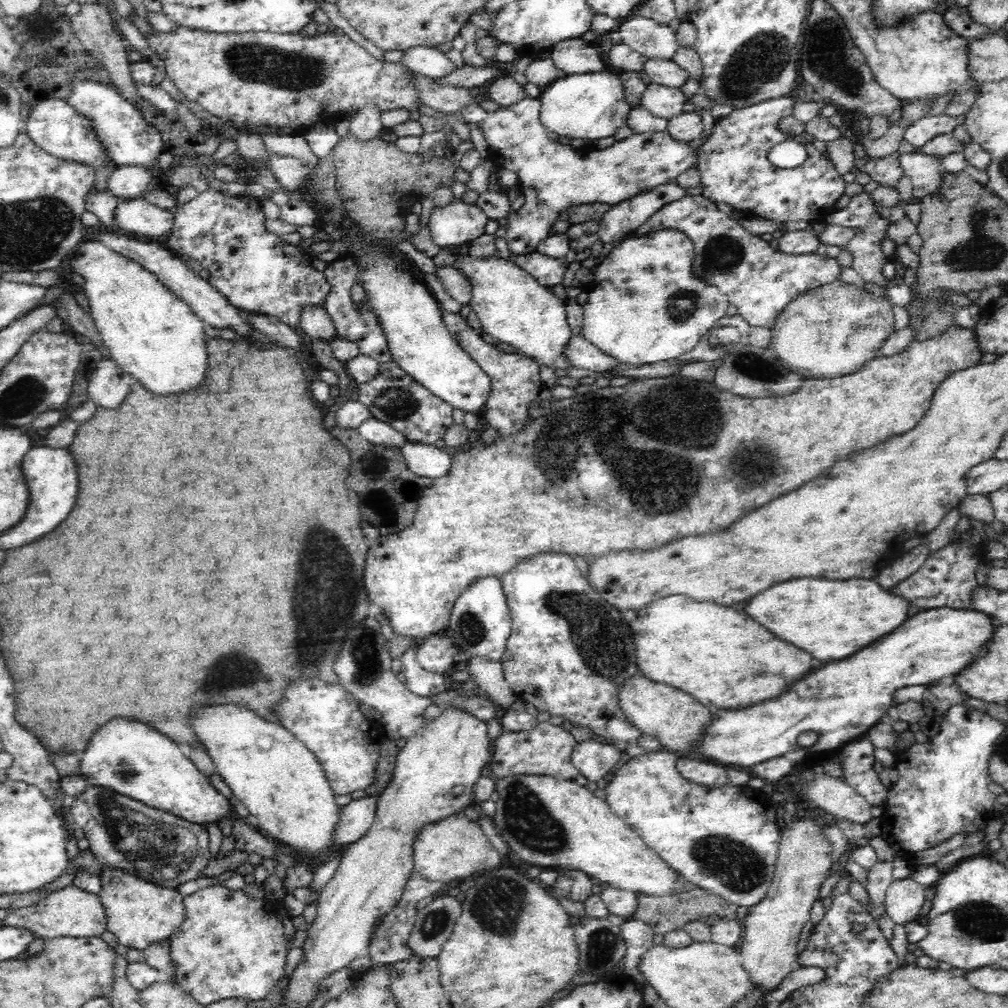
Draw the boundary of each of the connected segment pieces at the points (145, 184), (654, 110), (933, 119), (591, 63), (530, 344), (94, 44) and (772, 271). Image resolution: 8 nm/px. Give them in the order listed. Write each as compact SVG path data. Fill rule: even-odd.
M124 165L116 167L107 180L107 189L118 200L140 198L153 185L154 173L144 165Z
M650 83L647 84L646 92L643 94L641 106L653 116L670 120L683 114L683 106L687 102L680 87Z
M944 114L922 118L916 124L912 124L904 134L904 140L913 144L916 149L922 148L930 140L944 134L950 134L956 127L956 119Z
M582 38L567 39L552 46L550 58L566 75L614 71L595 44L588 44Z
M465 248L451 252L454 253L452 268L465 276L471 286L468 306L477 314L486 334L496 338L505 348L536 359L540 366L552 370L570 368L563 357L564 345L572 337L565 302L554 295L551 288L538 283L514 261L514 257L474 256Z
M98 2L80 3L80 10L71 17L71 26L87 51L90 51L90 54L94 55L104 65L106 72L110 73L110 77L116 81L118 92L137 105L137 108L140 108L138 106L140 95L138 95L135 82L130 74L130 62L126 59L129 42L114 28L114 22L112 21L112 16L110 16L108 6L106 4L98 4Z
M701 194L695 196L684 195L678 200L673 200L659 208L652 216L648 217L636 230L635 235L641 235L658 229L670 229L683 232L692 240L695 249L694 271L704 277L706 281L720 287L726 293L730 304L738 308L738 314L750 327L764 327L769 329L773 320L781 310L795 297L805 292L814 290L823 284L828 284L837 279L839 268L837 259L812 255L794 256L784 255L780 250L770 247L760 235L753 235L748 229L742 227L730 214L724 213L715 202L704 198Z

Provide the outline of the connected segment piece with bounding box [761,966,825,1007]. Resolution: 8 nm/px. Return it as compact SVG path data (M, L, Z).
M808 966L808 967L799 967L782 980L781 988L778 988L778 991L771 993L766 1001L762 1001L761 1006L765 1007L767 1004L773 1001L778 1001L782 1003L788 996L791 996L794 992L804 989L806 987L813 986L813 984L818 984L824 976L822 969Z

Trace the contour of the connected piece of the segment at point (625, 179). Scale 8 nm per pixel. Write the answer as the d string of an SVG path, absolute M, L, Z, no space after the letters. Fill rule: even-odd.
M526 98L510 107L500 107L496 112L487 112L478 102L472 99L460 110L462 120L482 130L482 136L488 144L490 158L497 168L506 168L518 175L520 188L526 196L526 206L514 211L508 220L505 238L513 256L537 252L538 244L543 238L553 233L552 224L558 220L559 212L564 207L578 206L586 203L598 203L614 206L622 200L636 196L639 192L654 188L658 184L676 181L677 176L690 166L694 166L695 144L676 140L667 131L660 133L632 134L624 139L616 140L607 148L591 148L588 152L577 152L564 140L552 140L546 135L547 130L540 120L539 98Z

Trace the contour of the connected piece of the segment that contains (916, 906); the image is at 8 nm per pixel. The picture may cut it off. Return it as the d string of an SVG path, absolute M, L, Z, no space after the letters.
M906 877L892 879L885 892L884 912L895 924L908 925L920 918L920 909L926 901L927 886Z

